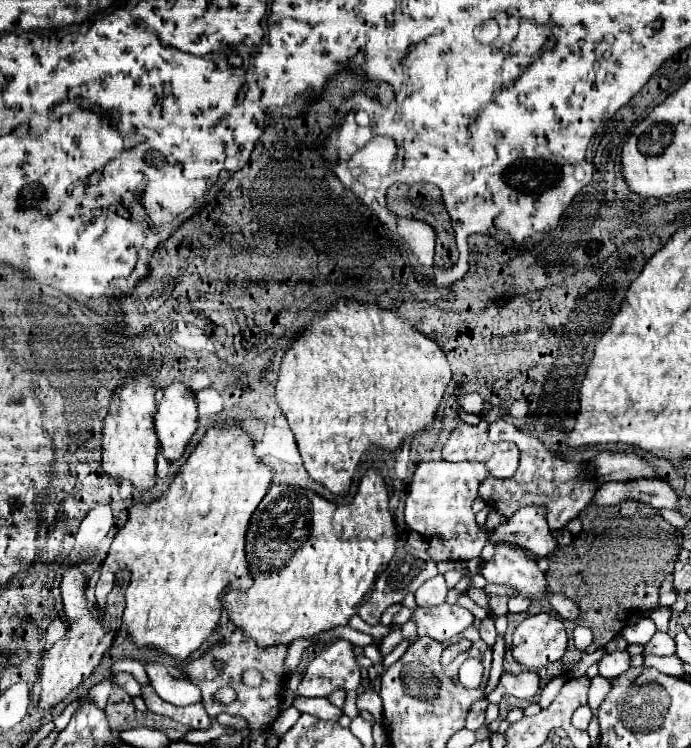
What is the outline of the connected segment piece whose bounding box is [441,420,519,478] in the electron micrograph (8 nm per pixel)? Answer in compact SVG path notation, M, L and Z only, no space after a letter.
M481 420L479 426L459 424L449 432L441 450L443 460L449 462L481 462L495 478L511 478L517 470L519 450L513 442L491 442L487 438L489 422Z

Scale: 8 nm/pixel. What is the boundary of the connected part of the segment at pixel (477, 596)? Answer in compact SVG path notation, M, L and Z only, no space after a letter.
M469 582L465 592L467 592L467 596L469 596L475 604L479 604L479 606L481 606L481 608L485 608L485 610L489 610L489 600L487 600L487 594L485 594L481 588L477 588L475 584L471 584L471 582Z

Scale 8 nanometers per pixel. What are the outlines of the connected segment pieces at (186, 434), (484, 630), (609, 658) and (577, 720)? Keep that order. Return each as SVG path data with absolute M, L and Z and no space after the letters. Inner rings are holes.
M181 382L167 386L153 420L163 456L169 462L181 458L185 446L197 430L197 404L193 392Z
M483 622L479 630L481 630L483 642L485 642L489 648L493 648L493 644L495 644L495 626L493 626L493 622Z
M607 652L599 662L599 676L609 678L609 676L619 676L619 672L627 670L631 664L631 658L627 652Z
M589 704L579 706L579 708L575 710L575 714L573 714L573 726L579 728L579 730L585 730L587 724L589 724L589 720L591 720L591 716L593 716L593 714L591 714Z

